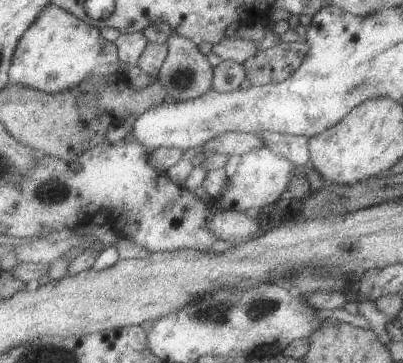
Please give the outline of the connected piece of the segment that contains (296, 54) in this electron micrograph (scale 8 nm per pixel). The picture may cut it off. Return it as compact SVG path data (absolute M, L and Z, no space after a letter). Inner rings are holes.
M301 39L258 50L244 64L248 82L252 87L262 87L265 83L280 83L288 79L307 58L308 48L305 40Z

